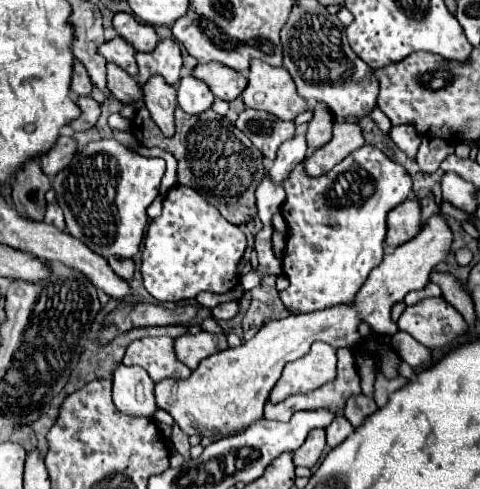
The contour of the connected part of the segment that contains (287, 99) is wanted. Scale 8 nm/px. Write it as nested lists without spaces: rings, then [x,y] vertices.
[[[251,62],[249,84],[241,96],[243,96],[245,106],[255,108],[255,110],[265,110],[265,112],[269,112],[277,118],[283,118],[283,120],[295,120],[297,114],[307,110],[307,102],[297,94],[295,82],[289,76],[289,72],[283,66],[275,68],[275,66],[269,66],[265,62]]]

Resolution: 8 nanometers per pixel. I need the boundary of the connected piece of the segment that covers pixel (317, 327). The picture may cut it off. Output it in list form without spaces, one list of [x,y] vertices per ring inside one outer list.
[[[431,216],[427,226],[423,226],[423,230],[409,242],[397,246],[395,250],[387,252],[387,256],[383,258],[383,262],[369,274],[367,282],[359,288],[355,300],[351,304],[339,304],[333,308],[325,308],[325,310],[317,310],[317,312],[309,312],[309,314],[289,314],[287,318],[279,318],[273,322],[267,322],[251,340],[243,342],[239,348],[229,348],[229,350],[221,350],[209,358],[205,358],[197,370],[193,370],[193,374],[185,380],[179,380],[173,384],[173,380],[165,380],[165,382],[157,382],[155,384],[155,402],[157,408],[163,408],[165,412],[169,412],[173,416],[173,420],[179,424],[179,428],[185,434],[197,434],[197,432],[221,432],[221,434],[229,434],[233,430],[243,430],[245,426],[257,422],[263,418],[263,404],[269,398],[271,388],[277,384],[277,380],[281,378],[281,372],[285,368],[285,364],[305,356],[311,348],[313,342],[321,340],[327,342],[335,348],[355,348],[361,344],[361,334],[359,334],[359,324],[365,322],[371,326],[373,332],[377,334],[387,334],[393,336],[397,332],[397,324],[391,320],[391,308],[401,302],[405,298],[407,292],[411,290],[421,290],[427,280],[431,270],[445,260],[445,256],[449,254],[451,248],[451,240],[453,240],[453,232],[449,230],[447,222],[441,216]]]

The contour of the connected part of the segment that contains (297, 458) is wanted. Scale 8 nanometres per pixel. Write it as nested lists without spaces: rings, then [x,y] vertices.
[[[315,428],[309,432],[305,444],[293,452],[293,462],[295,466],[307,466],[313,468],[317,464],[317,460],[321,458],[325,448],[325,430],[323,428]]]

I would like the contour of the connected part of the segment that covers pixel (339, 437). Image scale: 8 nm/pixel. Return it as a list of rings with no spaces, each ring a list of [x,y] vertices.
[[[337,414],[335,420],[325,428],[327,430],[327,444],[331,448],[335,448],[337,444],[341,444],[355,428],[349,424],[349,420],[343,414]]]

